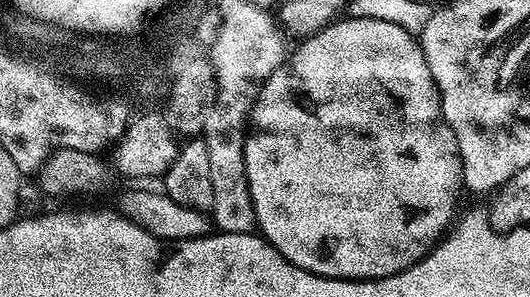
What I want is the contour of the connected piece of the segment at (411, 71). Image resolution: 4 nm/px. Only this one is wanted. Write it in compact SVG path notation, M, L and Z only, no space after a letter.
M349 16L348 18L334 20L332 24L328 24L323 30L314 32L312 36L304 37L298 44L301 45L294 52L292 49L291 55L286 59L285 63L278 66L265 79L265 83L262 84L261 91L257 94L257 100L253 104L251 131L245 138L245 173L247 174L249 193L255 206L255 218L257 219L256 231L264 236L271 246L275 246L275 250L279 250L279 254L283 254L283 258L287 258L287 262L291 262L303 270L307 270L311 274L334 276L336 280L382 280L391 274L399 274L403 270L407 270L415 262L423 259L433 249L433 245L445 235L455 216L453 207L457 204L457 194L463 190L459 146L457 145L455 134L447 127L445 116L440 111L441 91L437 89L435 82L431 78L431 68L427 66L427 58L421 49L421 41L418 37L412 36L407 30L403 30L403 26L395 26L395 22L379 22L379 18L355 18L354 16Z

